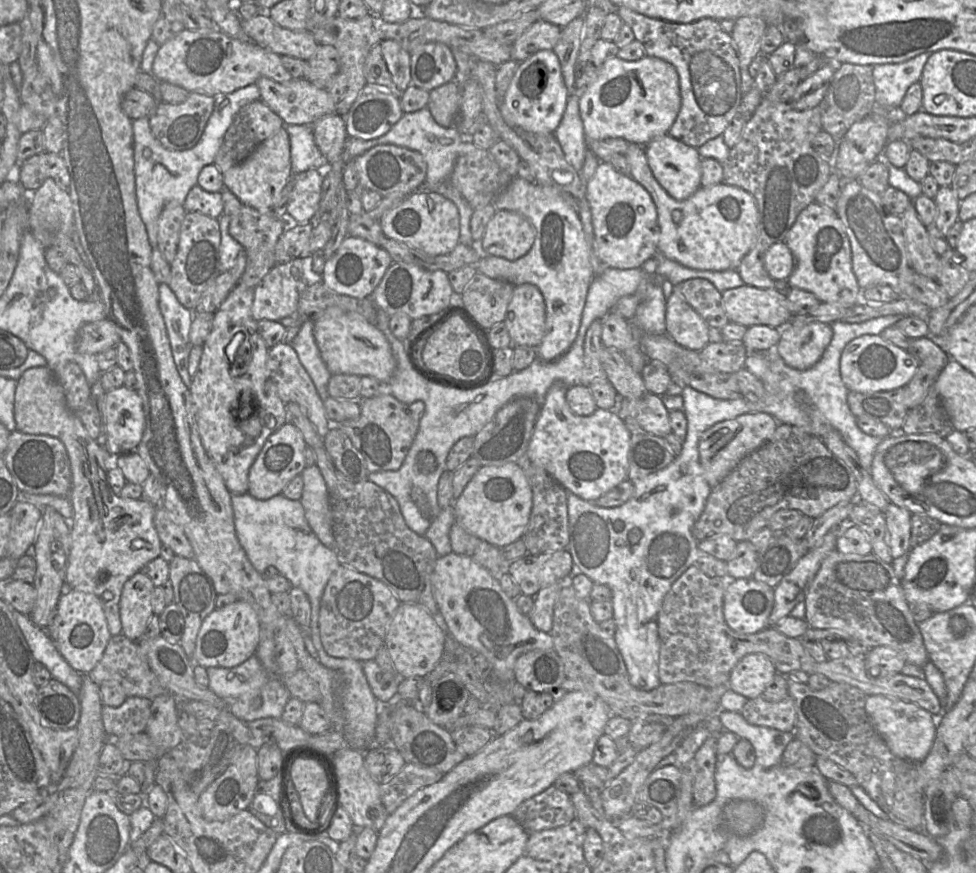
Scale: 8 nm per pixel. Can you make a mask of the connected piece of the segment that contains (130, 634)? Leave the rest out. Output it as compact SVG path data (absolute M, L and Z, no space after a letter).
M143 571L134 574L124 585L120 599L122 633L132 641L139 641L145 633L153 613L154 584Z

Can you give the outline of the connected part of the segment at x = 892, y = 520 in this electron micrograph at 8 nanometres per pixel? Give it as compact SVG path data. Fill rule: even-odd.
M889 503L884 510L887 526L887 544L893 559L908 553L911 550L911 516L906 508Z

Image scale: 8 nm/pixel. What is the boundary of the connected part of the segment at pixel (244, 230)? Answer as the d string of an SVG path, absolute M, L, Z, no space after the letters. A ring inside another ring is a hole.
M243 205L238 213L231 216L229 233L243 246L247 257L246 269L240 280L242 284L255 289L270 270L277 265L275 247L286 228L287 222L276 217L271 210L258 210Z

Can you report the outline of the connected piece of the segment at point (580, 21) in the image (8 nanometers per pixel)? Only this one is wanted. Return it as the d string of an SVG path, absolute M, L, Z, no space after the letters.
M579 17L563 27L560 39L553 49L559 58L569 95L570 93L582 93L575 89L575 63L580 52L584 22L584 17Z

